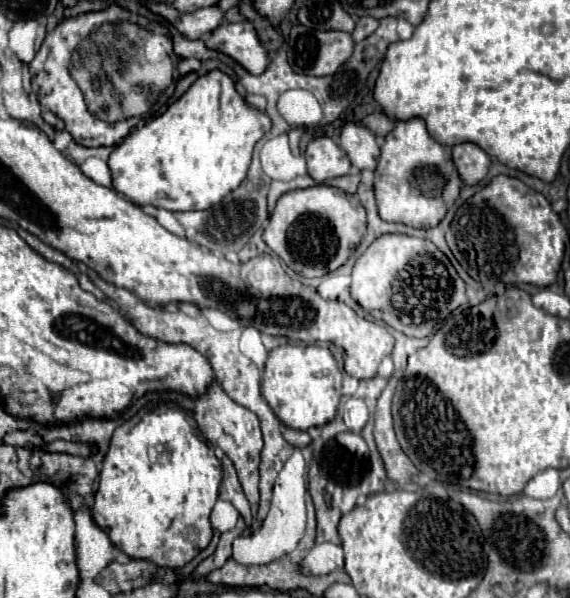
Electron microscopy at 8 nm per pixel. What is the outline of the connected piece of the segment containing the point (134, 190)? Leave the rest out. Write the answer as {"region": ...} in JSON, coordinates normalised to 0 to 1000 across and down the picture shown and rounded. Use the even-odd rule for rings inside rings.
{"region":[[[388,119],[349,129],[318,166],[286,192],[272,196],[247,216],[233,216],[191,259],[198,316],[240,343],[268,343],[293,353],[360,353],[381,343],[395,326],[412,319],[430,299],[447,239],[475,216],[475,199],[430,172],[416,156],[412,135]]]}

